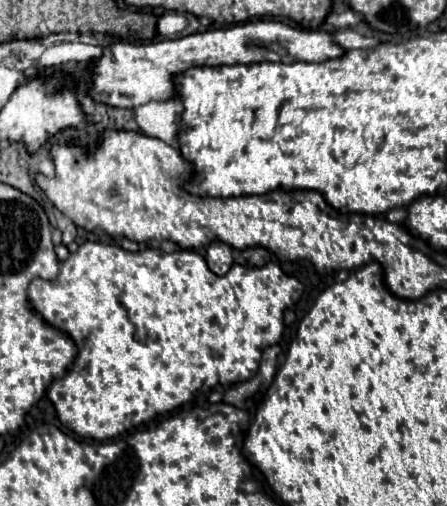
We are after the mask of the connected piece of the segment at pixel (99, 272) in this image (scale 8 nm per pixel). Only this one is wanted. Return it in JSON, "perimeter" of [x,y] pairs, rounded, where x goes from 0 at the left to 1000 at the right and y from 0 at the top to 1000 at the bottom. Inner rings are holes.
{"perimeter":[[[190,478],[177,486],[172,498],[163,498],[141,522],[136,522],[136,538],[123,549],[123,557],[105,557],[92,549],[78,549],[65,561],[60,585],[65,597],[74,605],[74,613],[114,644],[123,644],[128,652],[145,656],[172,684],[177,700],[168,708],[168,719],[159,727],[159,735],[136,747],[123,751],[110,771],[105,783],[123,802],[123,814],[136,830],[136,838],[154,850],[163,850],[168,858],[186,862],[186,866],[208,866],[208,870],[239,870],[239,866],[260,866],[266,858],[333,834],[338,826],[347,826],[351,818],[365,814],[383,814],[396,802],[414,798],[434,787],[436,775],[452,771],[454,763],[468,769],[479,767],[490,759],[508,759],[508,755],[548,755],[557,747],[566,747],[575,739],[579,727],[579,711],[584,711],[584,696],[606,684],[620,680],[633,664],[633,617],[640,611],[658,607],[664,595],[655,589],[667,589],[678,583],[678,561],[664,549],[651,549],[642,542],[633,542],[633,534],[620,522],[593,522],[588,530],[548,530],[526,522],[503,545],[485,545],[468,534],[459,510],[432,494],[396,494],[396,498],[360,498],[347,490],[329,490],[315,498],[284,498],[271,486],[257,482],[226,482],[226,478]],[[271,589],[289,589],[289,613],[271,601]]]}

